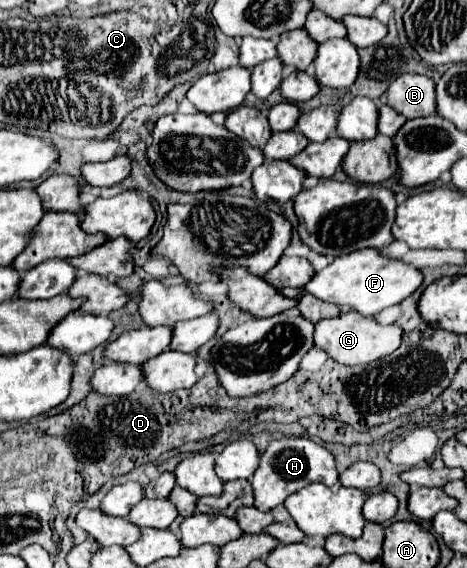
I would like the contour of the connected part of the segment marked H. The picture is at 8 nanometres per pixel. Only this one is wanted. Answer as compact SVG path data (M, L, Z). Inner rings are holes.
M282 437L278 441L272 441L268 449L260 455L260 465L252 475L254 507L260 511L272 511L274 507L282 505L288 495L300 491L314 481L320 481L326 487L334 487L338 483L338 473L334 465L336 463L332 453L308 437Z

